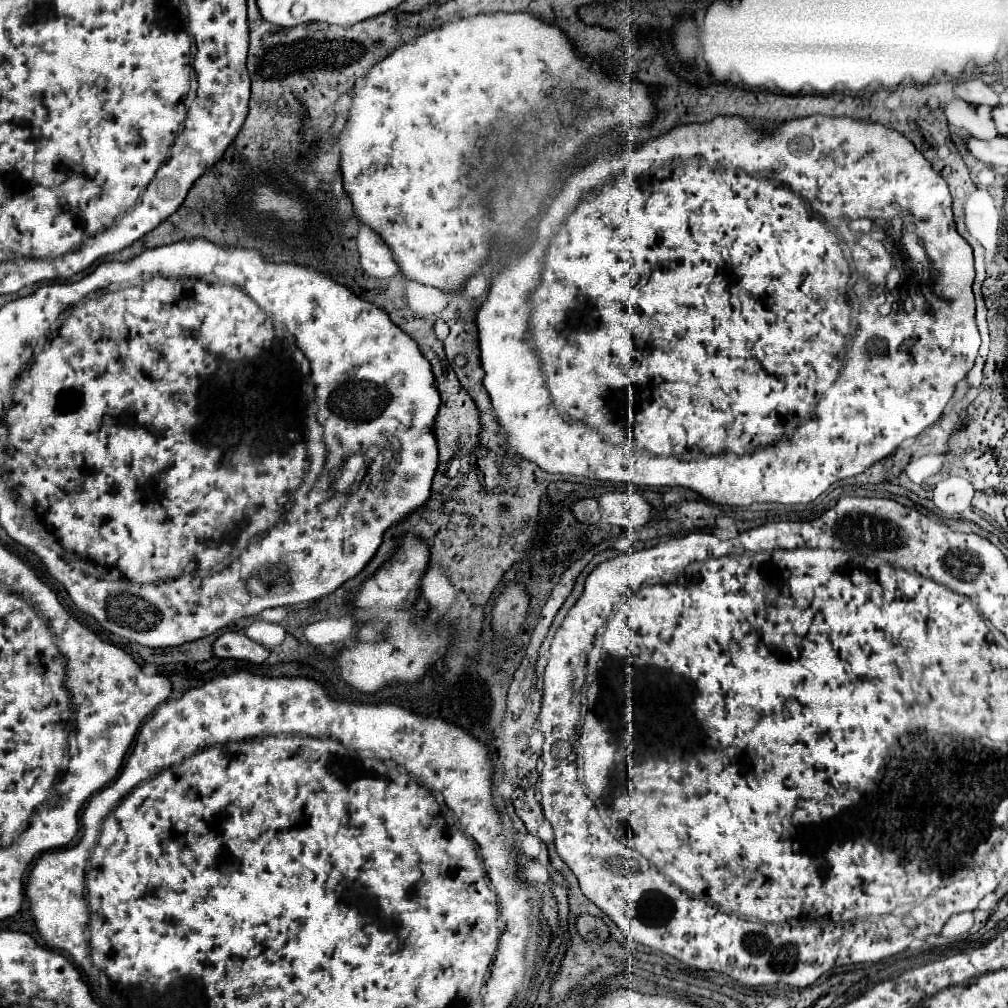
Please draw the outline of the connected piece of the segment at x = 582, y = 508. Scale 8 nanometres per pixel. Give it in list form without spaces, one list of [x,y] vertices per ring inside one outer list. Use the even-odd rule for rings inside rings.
[[[583,498],[583,500],[573,502],[571,512],[583,524],[595,524],[601,518],[601,510],[599,510],[599,504],[595,498]]]

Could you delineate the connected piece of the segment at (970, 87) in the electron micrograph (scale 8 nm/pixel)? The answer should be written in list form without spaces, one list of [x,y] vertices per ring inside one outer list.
[[[971,78],[967,82],[955,84],[953,90],[955,90],[955,96],[959,96],[971,104],[985,104],[985,106],[999,104],[999,96],[981,78]]]

